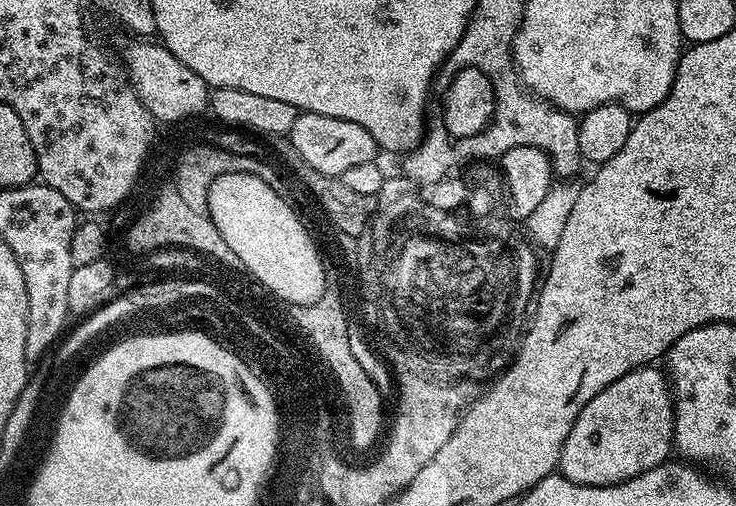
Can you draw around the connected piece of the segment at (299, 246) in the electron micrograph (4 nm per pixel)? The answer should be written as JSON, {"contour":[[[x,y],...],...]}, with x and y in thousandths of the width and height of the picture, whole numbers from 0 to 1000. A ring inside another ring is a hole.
{"contour":[[[338,340],[329,344],[302,344],[285,368],[284,391],[288,393],[291,431],[299,441],[302,462],[311,466],[321,498],[330,506],[336,524],[341,524],[346,545],[353,545],[359,561],[368,563],[380,585],[391,585],[391,593],[429,593],[435,585],[435,528],[440,524],[436,492],[431,476],[424,476],[418,460],[418,443],[405,425],[395,403]]]}

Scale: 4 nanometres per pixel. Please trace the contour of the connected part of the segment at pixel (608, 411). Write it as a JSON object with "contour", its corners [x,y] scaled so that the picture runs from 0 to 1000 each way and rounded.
{"contour":[[[891,723],[863,727],[856,739],[845,739],[840,755],[829,755],[823,771],[818,771],[785,818],[769,874],[764,881],[760,939],[774,953],[785,953],[791,960],[834,960],[861,947],[878,929],[889,929],[895,917],[914,899],[916,872],[913,852],[918,846],[918,808],[913,789],[910,753],[901,733]]]}

